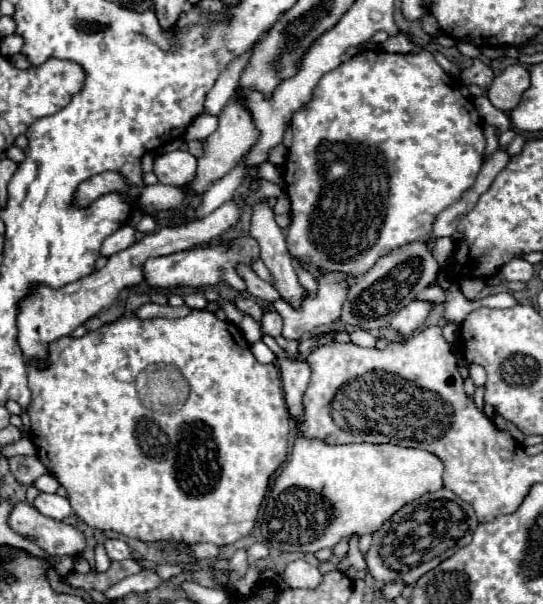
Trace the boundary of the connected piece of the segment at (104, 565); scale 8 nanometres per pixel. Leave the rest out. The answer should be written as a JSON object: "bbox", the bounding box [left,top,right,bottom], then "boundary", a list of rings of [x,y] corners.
{"bbox":[95,545,109,573],"boundary":[[[97,545],[95,547],[95,569],[99,571],[99,573],[105,573],[107,569],[109,569],[109,559],[107,559],[107,553],[105,553],[105,549],[103,549],[103,545]]]}

